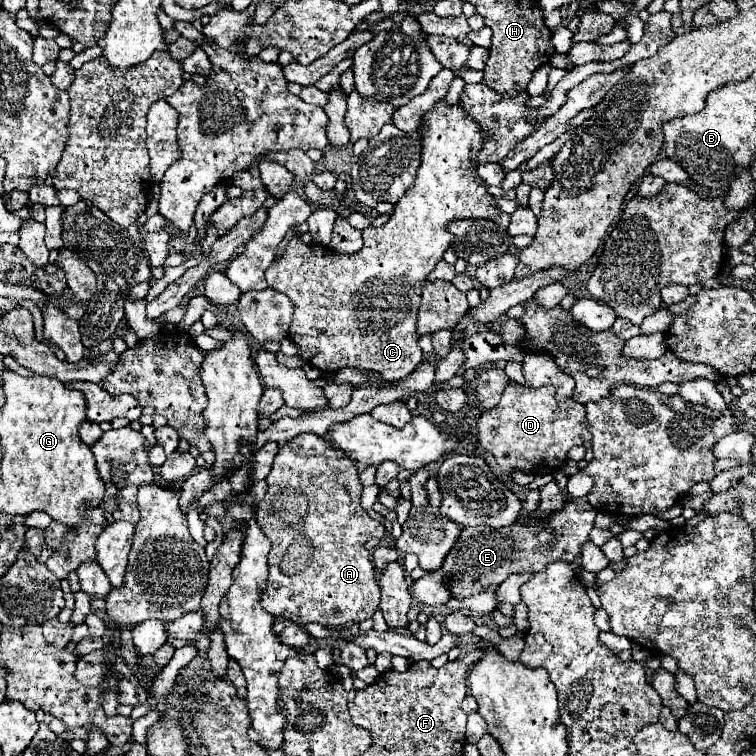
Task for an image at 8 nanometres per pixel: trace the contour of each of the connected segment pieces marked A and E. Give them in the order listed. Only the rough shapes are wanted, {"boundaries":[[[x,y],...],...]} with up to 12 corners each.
{"boundaries":[[[281,444],[255,508],[261,606],[297,624],[371,618],[359,468]],[[597,510],[465,526],[441,566],[451,598],[573,562]]]}

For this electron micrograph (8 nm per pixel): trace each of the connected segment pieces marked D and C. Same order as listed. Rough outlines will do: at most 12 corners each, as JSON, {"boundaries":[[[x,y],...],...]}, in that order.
{"boundaries":[[[509,384],[477,422],[503,472],[551,474],[591,440],[585,406]],[[423,116],[421,166],[357,254],[289,240],[265,272],[323,374],[387,382],[423,360],[421,286],[449,222],[499,216],[489,134]]]}

